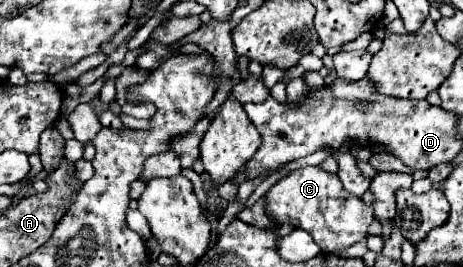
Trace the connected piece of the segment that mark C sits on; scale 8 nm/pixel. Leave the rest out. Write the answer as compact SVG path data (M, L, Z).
M320 167L292 171L266 193L266 199L266 213L270 213L276 223L290 223L308 231L322 251L340 251L354 245L368 235L368 225L374 221L372 209L360 197L346 193L336 173L326 173Z

